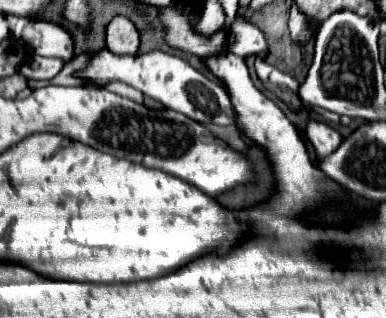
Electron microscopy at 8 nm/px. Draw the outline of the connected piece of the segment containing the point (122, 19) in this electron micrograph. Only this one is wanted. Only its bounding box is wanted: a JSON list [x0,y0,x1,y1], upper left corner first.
[108,16,140,54]

